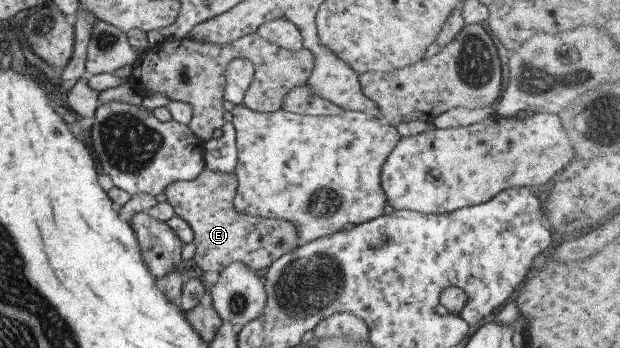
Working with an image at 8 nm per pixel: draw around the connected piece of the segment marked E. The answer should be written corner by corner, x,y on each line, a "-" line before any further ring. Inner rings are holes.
204,168
191,181
170,183
164,190
165,201
193,230
195,253
193,260
202,272
220,272
231,262
241,262
249,269
264,270
279,256
295,249
299,244
296,230
280,219
238,214
233,207
237,180
234,174
215,173

